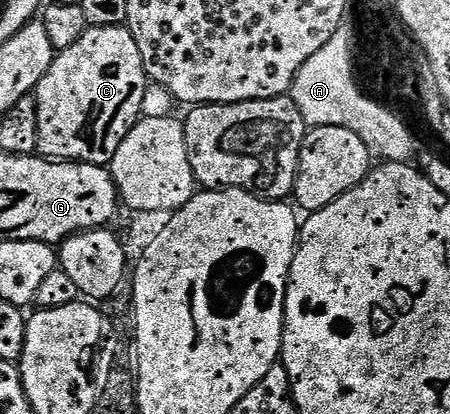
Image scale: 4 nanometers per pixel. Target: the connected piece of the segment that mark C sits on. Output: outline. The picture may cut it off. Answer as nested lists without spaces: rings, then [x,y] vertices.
[[[89,26],[77,43],[57,54],[52,68],[36,86],[34,94],[40,123],[37,135],[39,154],[45,159],[79,161],[108,167],[122,141],[126,141],[126,137],[142,118],[140,111],[149,84],[150,71],[144,62],[144,52],[140,50],[140,40],[127,26]]]

